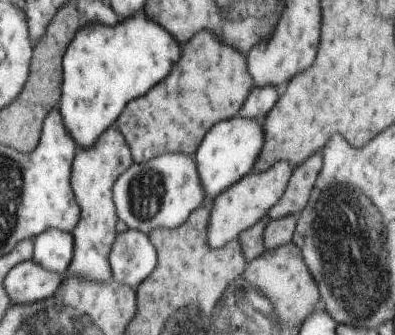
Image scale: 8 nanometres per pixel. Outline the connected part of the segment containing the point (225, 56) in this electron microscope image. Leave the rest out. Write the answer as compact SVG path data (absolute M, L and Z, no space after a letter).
M198 31L182 47L184 55L180 55L176 71L172 71L160 87L128 103L128 111L124 111L124 115L121 113L114 123L121 133L124 131L124 139L132 143L132 159L136 159L136 163L144 163L162 153L193 156L202 135L214 123L234 117L252 90L246 55L228 47L220 35Z

